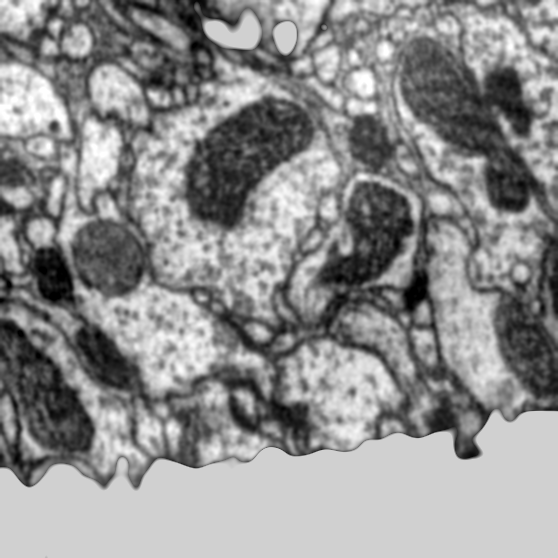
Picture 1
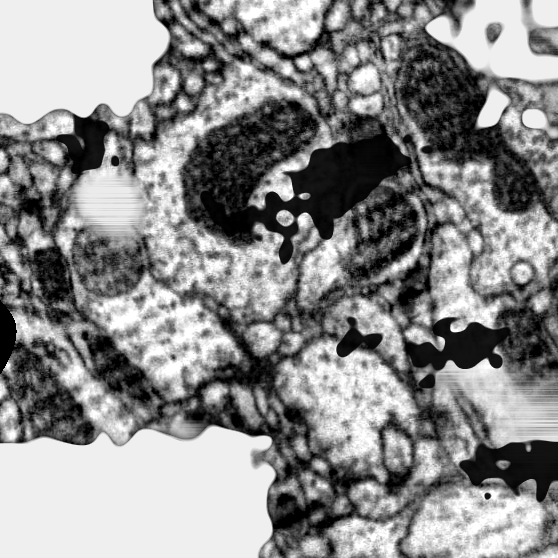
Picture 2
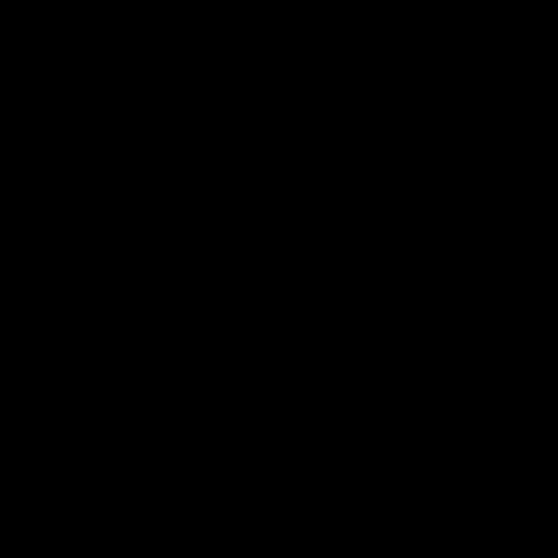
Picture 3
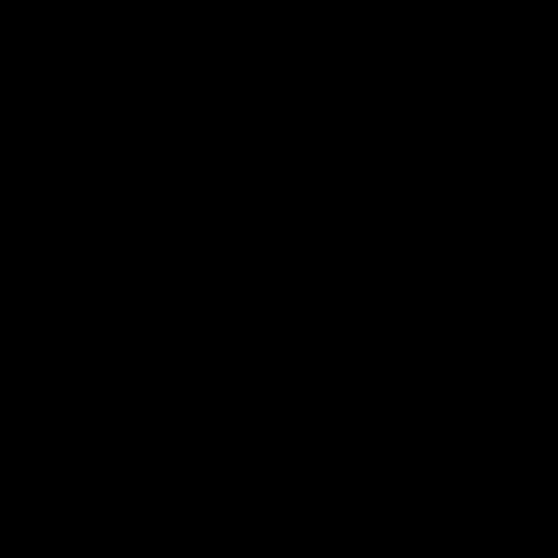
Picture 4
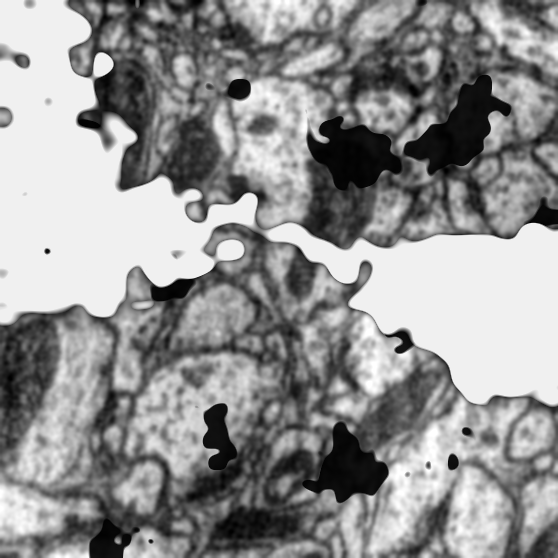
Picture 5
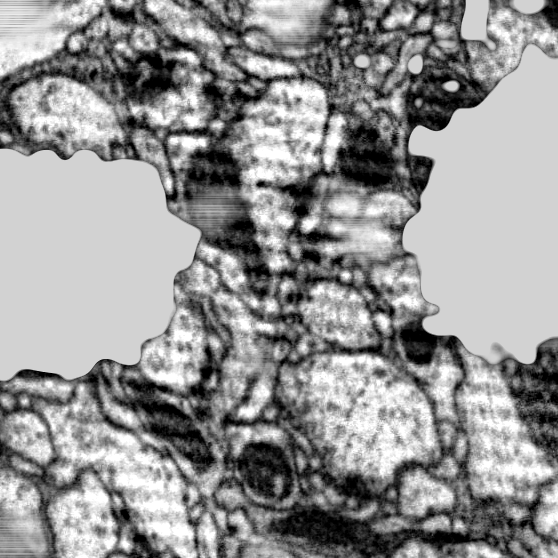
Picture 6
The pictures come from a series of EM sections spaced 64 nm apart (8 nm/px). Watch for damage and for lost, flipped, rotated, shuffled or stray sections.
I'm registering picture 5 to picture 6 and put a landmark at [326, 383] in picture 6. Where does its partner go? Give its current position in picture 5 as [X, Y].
[231, 383]

